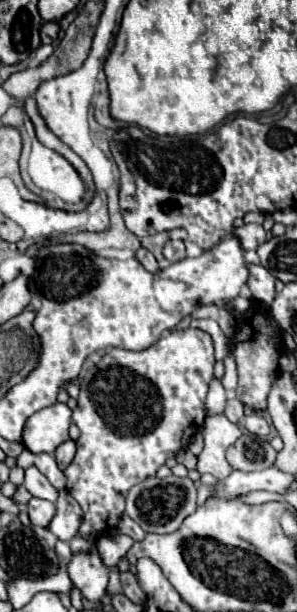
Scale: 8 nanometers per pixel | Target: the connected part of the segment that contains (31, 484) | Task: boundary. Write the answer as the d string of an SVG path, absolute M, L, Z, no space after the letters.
M29 466L25 470L25 482L23 482L23 486L35 498L45 498L45 500L51 500L51 502L57 500L57 490L49 484L49 480L35 466Z

